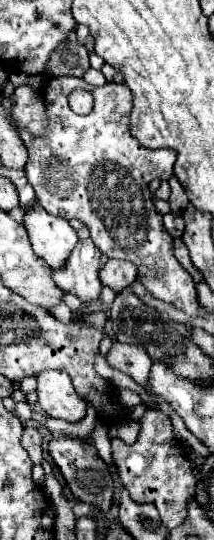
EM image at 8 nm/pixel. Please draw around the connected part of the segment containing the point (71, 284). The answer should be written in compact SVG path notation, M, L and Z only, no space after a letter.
M92 240L78 242L66 268L52 272L54 282L68 294L78 296L84 304L100 296L102 284L98 280L100 252Z

